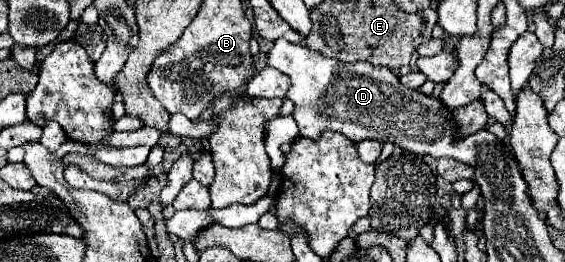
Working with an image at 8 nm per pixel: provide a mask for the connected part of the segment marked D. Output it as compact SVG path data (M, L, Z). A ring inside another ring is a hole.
M281 39L273 43L267 63L291 81L285 99L295 105L291 117L299 125L301 137L317 139L323 131L337 131L355 143L363 139L391 141L411 153L429 155L429 119L453 119L435 97L403 87L393 71L373 67L365 61L331 61L305 45L293 45Z

